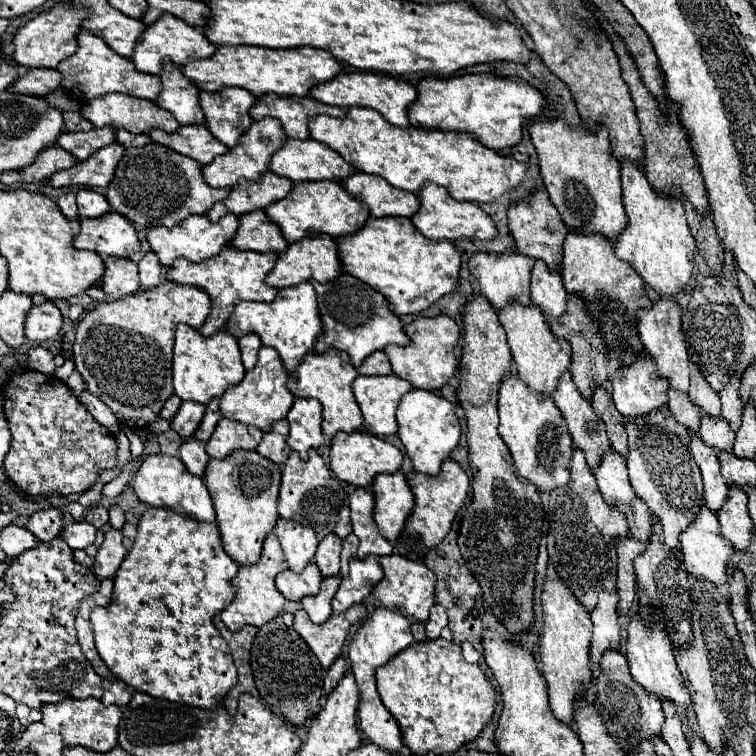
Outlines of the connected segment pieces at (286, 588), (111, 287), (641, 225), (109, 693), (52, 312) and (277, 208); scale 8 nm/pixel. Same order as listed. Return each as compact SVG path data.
M307 563L307 567L301 573L295 573L291 569L281 571L277 575L277 589L281 591L281 595L285 599L291 601L299 601L305 595L317 595L319 593L319 585L321 585L321 571L319 567L315 567L315 563Z
M105 257L105 267L107 269L99 285L109 299L121 299L139 291L139 269L131 259Z
M629 161L621 163L621 181L629 225L615 243L615 255L621 261L627 261L637 275L663 299L673 299L693 279L693 259L697 249L685 221L683 199L679 195L665 197L655 193L641 167Z
M119 677L103 679L103 703L105 705L127 705L131 701L131 695L135 693L133 687L123 683Z
M45 301L39 307L31 307L25 321L25 337L33 343L55 337L63 327L63 315L53 301Z
M303 181L303 183L297 183L295 189L285 199L269 205L265 209L265 213L271 217L271 221L275 221L281 227L283 237L289 243L295 243L307 235L317 235L317 233L327 233L331 237L343 237L349 233L357 233L371 217L367 205L353 199L345 191L345 187L337 181Z

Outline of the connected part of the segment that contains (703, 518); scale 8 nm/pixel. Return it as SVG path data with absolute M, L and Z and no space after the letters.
M703 507L703 511L699 513L697 521L693 521L683 533L681 533L681 545L683 545L683 563L689 575L693 575L695 579L705 579L711 581L715 585L725 585L729 581L729 573L727 573L727 563L731 559L731 555L735 553L735 549L731 547L731 543L721 535L719 531L719 523L717 517Z

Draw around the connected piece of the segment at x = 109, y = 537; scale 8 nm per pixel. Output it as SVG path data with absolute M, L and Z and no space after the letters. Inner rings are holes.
M109 529L105 533L103 545L99 547L99 551L95 555L95 563L93 563L93 571L99 579L115 577L121 561L125 559L127 551L125 551L121 539L123 539L121 529Z

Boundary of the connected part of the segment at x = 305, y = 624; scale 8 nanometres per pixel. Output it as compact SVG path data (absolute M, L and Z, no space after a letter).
M359 603L359 605L351 605L343 613L333 613L323 625L317 625L317 623L311 623L309 615L303 609L299 609L295 613L293 629L305 639L305 643L317 655L319 663L325 669L329 669L329 665L341 655L349 629L361 623L365 617L367 617L367 607Z

